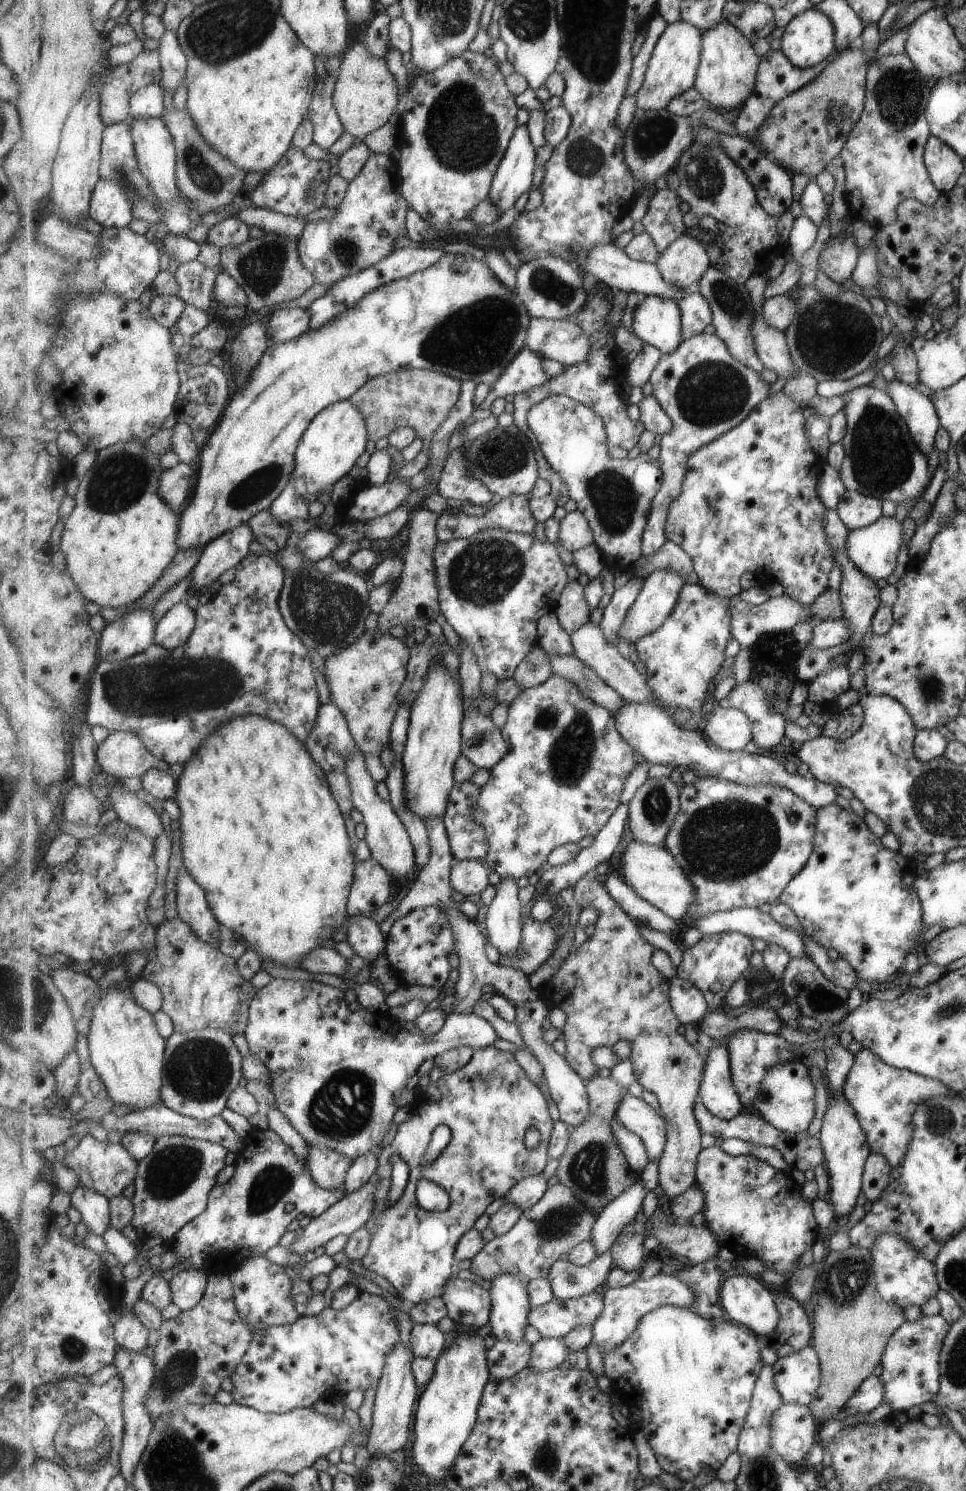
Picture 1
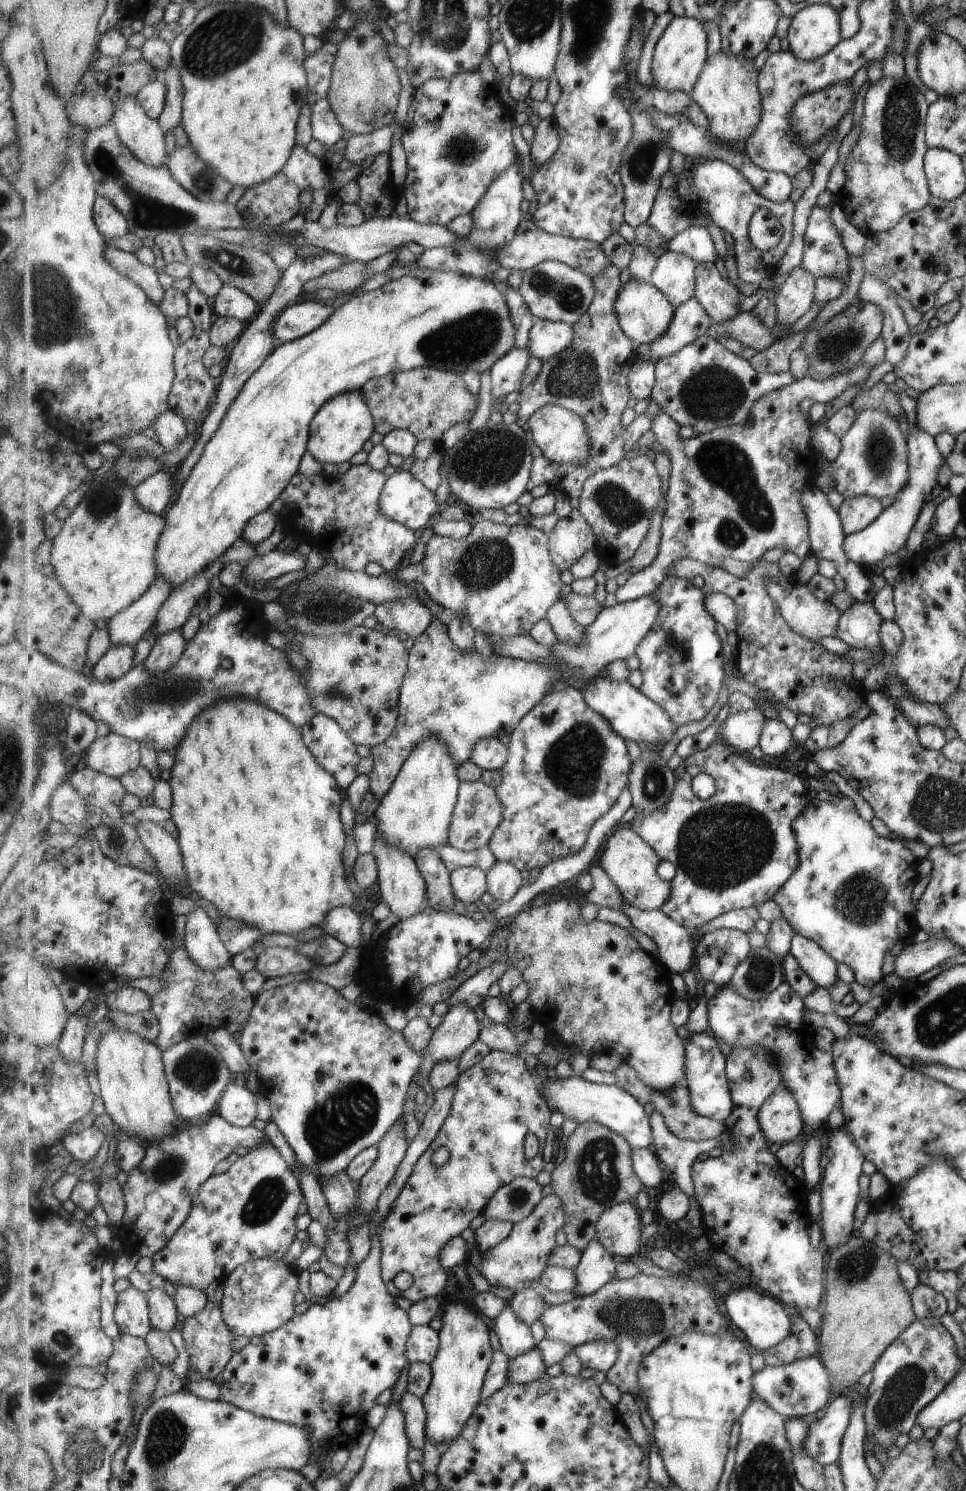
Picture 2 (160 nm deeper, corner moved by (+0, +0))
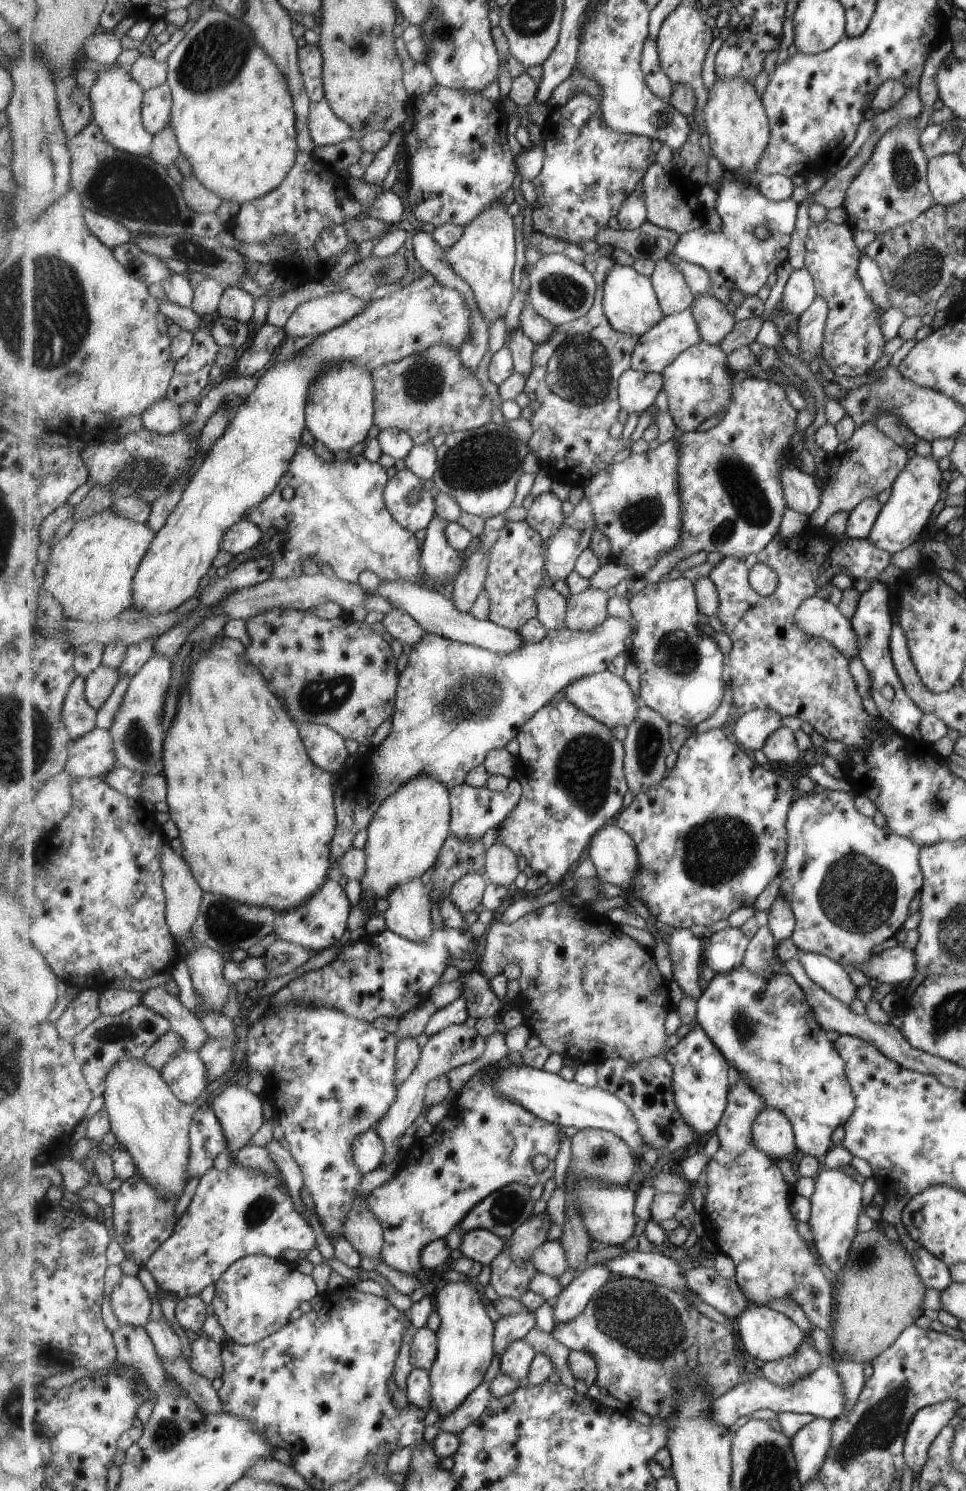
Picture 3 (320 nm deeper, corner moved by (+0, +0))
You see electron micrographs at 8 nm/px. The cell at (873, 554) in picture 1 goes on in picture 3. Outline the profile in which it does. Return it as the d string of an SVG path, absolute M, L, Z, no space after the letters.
M915 454L909 458L905 468L890 486L890 495L875 518L867 540L890 555L913 543L913 540L920 536L919 532L931 514L933 504L941 498L939 484L941 484L941 472L937 470L937 462L933 456L922 458Z

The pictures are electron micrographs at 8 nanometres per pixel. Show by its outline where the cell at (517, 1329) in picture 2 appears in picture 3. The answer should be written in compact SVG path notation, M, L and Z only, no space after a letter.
M523 1339L516 1340L502 1354L499 1372L514 1377L517 1381L527 1379L535 1357L533 1346L529 1346Z

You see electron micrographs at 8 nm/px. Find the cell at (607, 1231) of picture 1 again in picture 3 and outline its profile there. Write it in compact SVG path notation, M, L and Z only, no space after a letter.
M602 1262L579 1272L562 1290L553 1306L555 1326L575 1320L587 1308L599 1288L609 1282L611 1273Z

